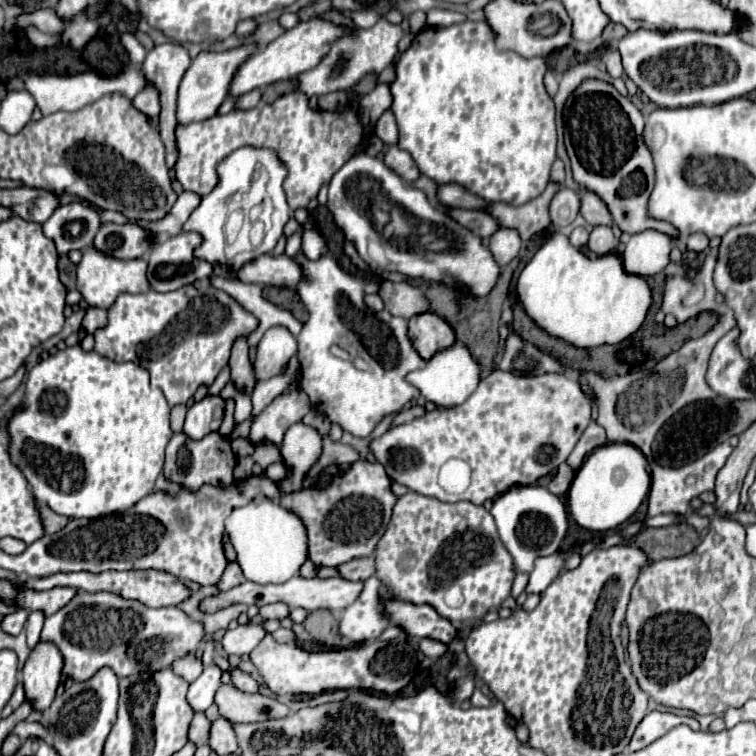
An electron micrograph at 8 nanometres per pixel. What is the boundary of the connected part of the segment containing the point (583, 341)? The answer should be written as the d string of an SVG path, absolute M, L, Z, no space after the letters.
M558 231L522 269L516 293L524 311L538 327L574 347L616 345L628 339L640 329L652 303L648 283L642 277L624 273L618 253L588 259Z

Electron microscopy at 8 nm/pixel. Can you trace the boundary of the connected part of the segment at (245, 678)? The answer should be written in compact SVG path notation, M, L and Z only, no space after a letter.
M232 667L230 669L230 679L232 679L232 685L236 687L236 689L240 689L240 691L244 691L244 693L258 693L258 683L246 673L246 671L242 671L242 669L238 669L238 667Z

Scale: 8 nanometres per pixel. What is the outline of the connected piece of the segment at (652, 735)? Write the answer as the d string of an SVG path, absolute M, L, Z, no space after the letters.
M650 711L636 727L634 737L628 745L630 751L640 751L644 747L648 747L650 743L654 743L656 739L660 739L662 735L666 735L670 729L674 729L676 725L686 723L690 729L698 731L700 723L694 717L680 717L674 713L666 713L666 711Z

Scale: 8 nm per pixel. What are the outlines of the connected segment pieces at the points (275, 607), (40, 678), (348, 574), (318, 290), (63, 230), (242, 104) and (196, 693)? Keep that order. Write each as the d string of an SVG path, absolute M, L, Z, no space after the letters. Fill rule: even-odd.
M272 603L272 605L264 605L260 607L260 617L262 619L286 619L290 615L290 607L286 603Z
M38 643L22 669L26 699L34 711L44 711L52 705L62 677L60 669L62 669L62 657L56 645Z
M362 557L356 561L348 561L338 567L340 577L350 581L366 581L368 577L376 575L376 561L374 557Z
M298 255L296 261L302 265L304 271L304 281L298 285L298 295L310 313L310 319L304 323L304 329L298 337L298 385L308 393L312 407L332 419L332 423L338 423L354 437L368 437L386 415L402 411L406 403L420 397L420 391L406 381L406 375L410 371L422 369L426 361L418 355L408 337L408 321L404 321L402 317L392 317L392 313L388 313L386 309L374 313L364 307L364 281L342 271L332 255L324 255L318 261L308 261L304 255ZM356 359L364 361L364 369L358 369L354 365Z
M68 203L54 211L54 215L42 223L44 235L54 241L58 253L72 249L86 249L92 245L92 237L100 227L100 217L90 207L80 203Z
M254 89L254 91L246 93L246 95L242 95L242 97L238 99L236 107L238 107L238 109L252 109L252 107L256 107L256 105L260 103L260 99L262 99L260 89Z
M218 665L204 667L202 675L190 685L188 691L188 703L194 711L206 711L214 703L214 695L222 685L222 675L224 671Z

